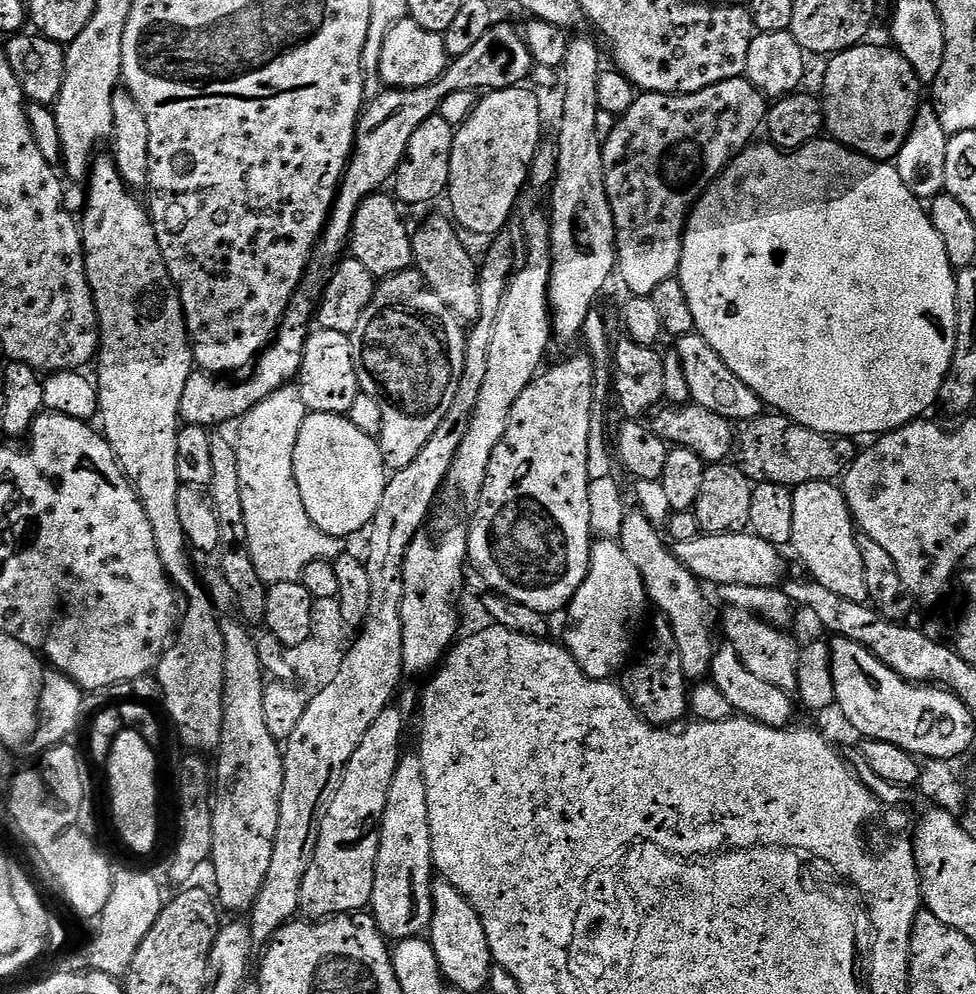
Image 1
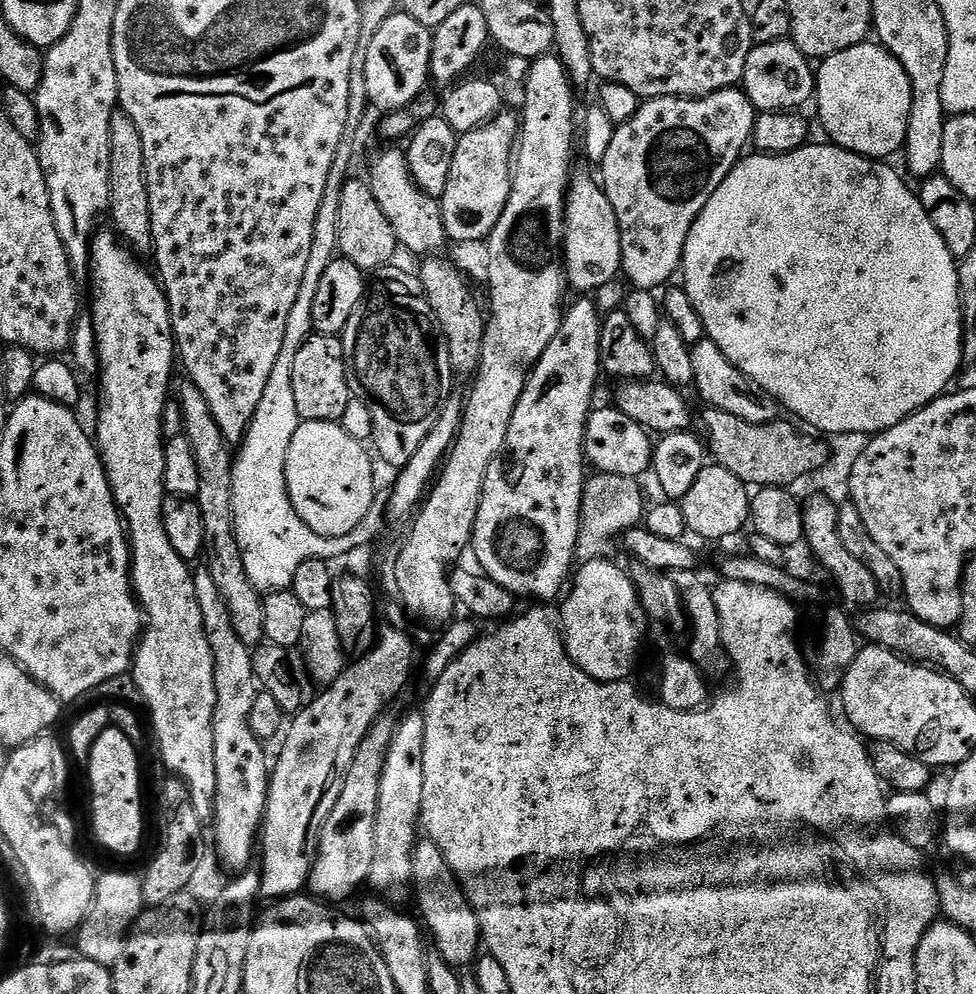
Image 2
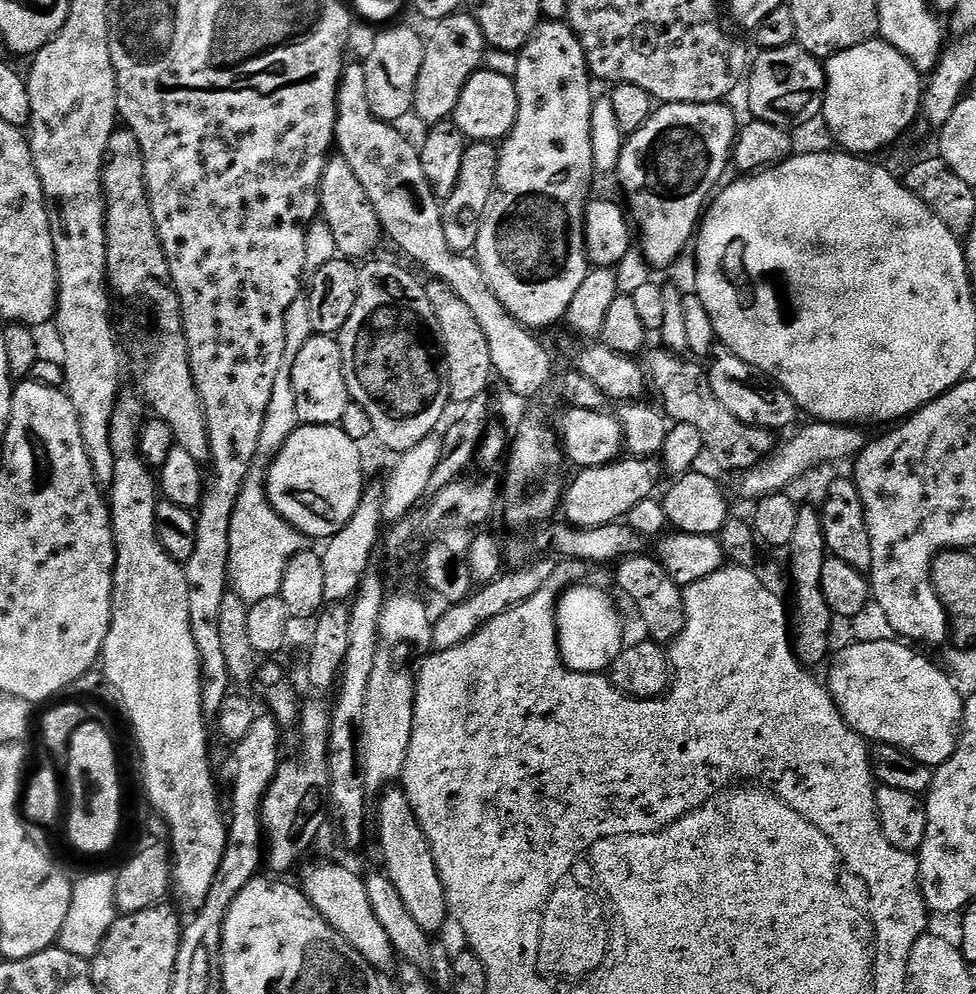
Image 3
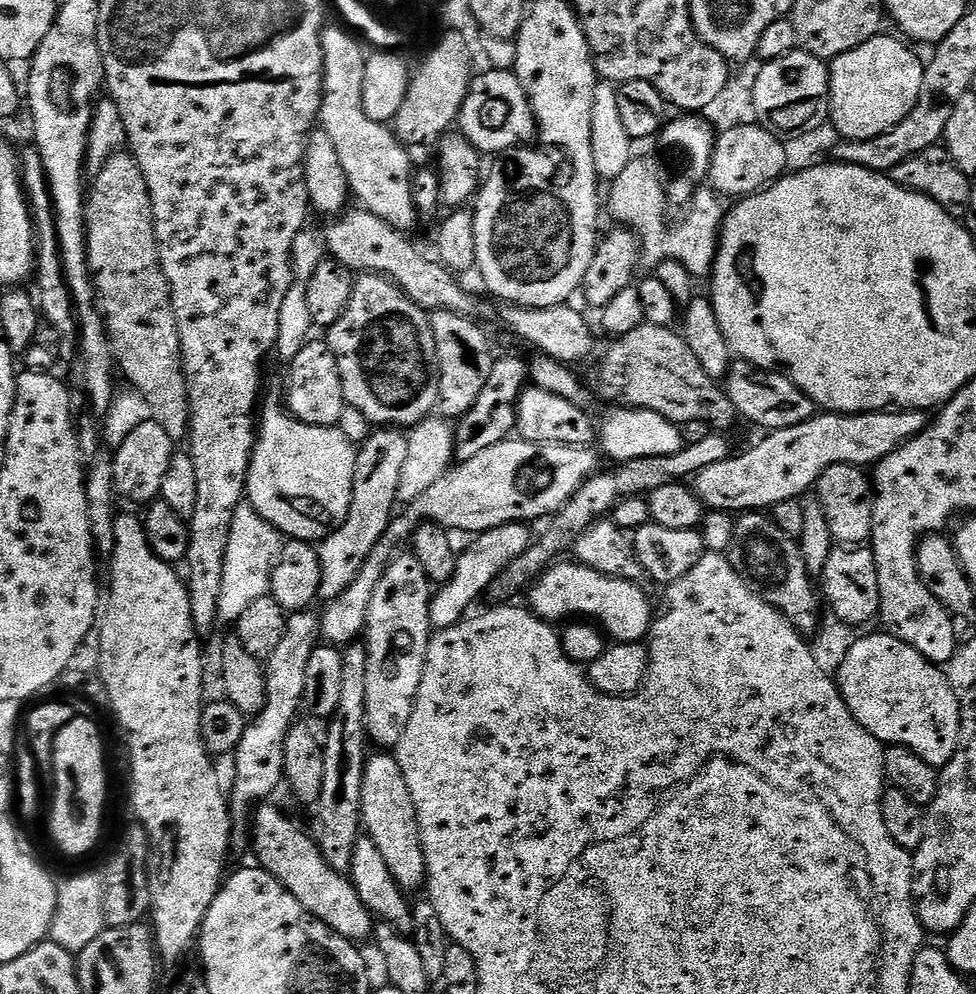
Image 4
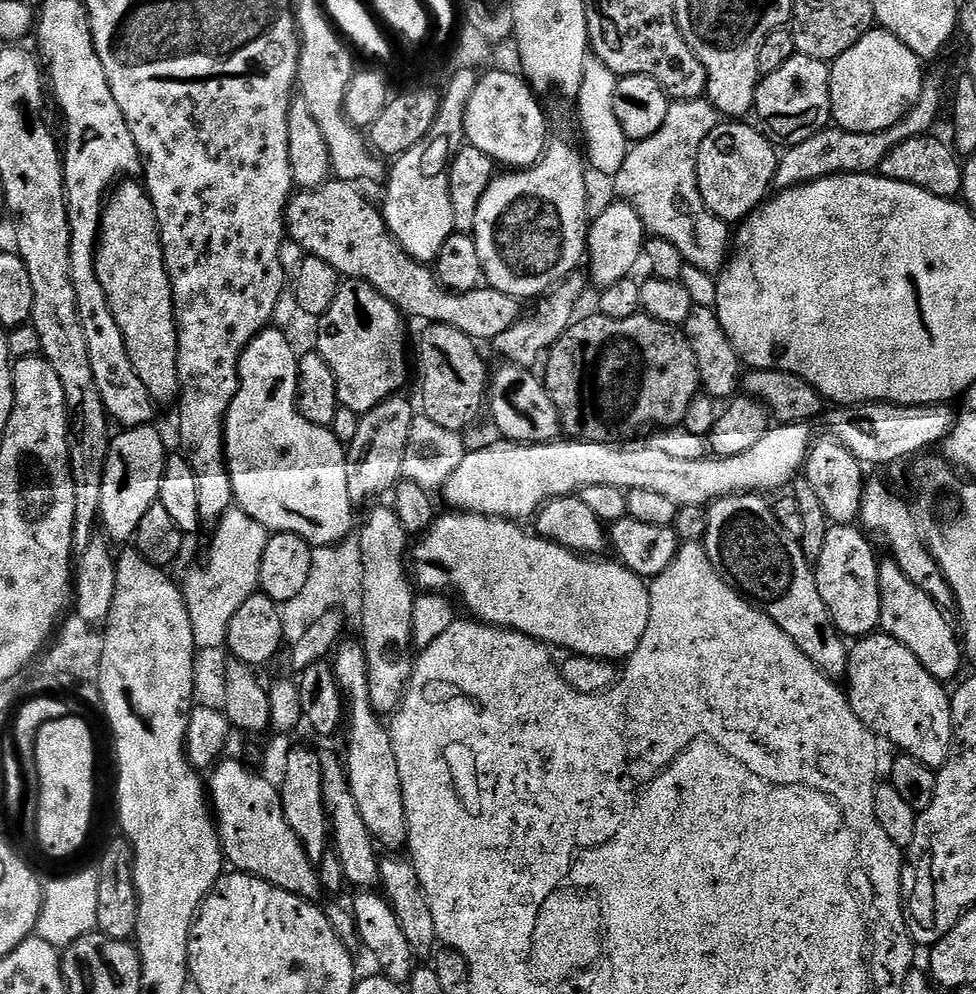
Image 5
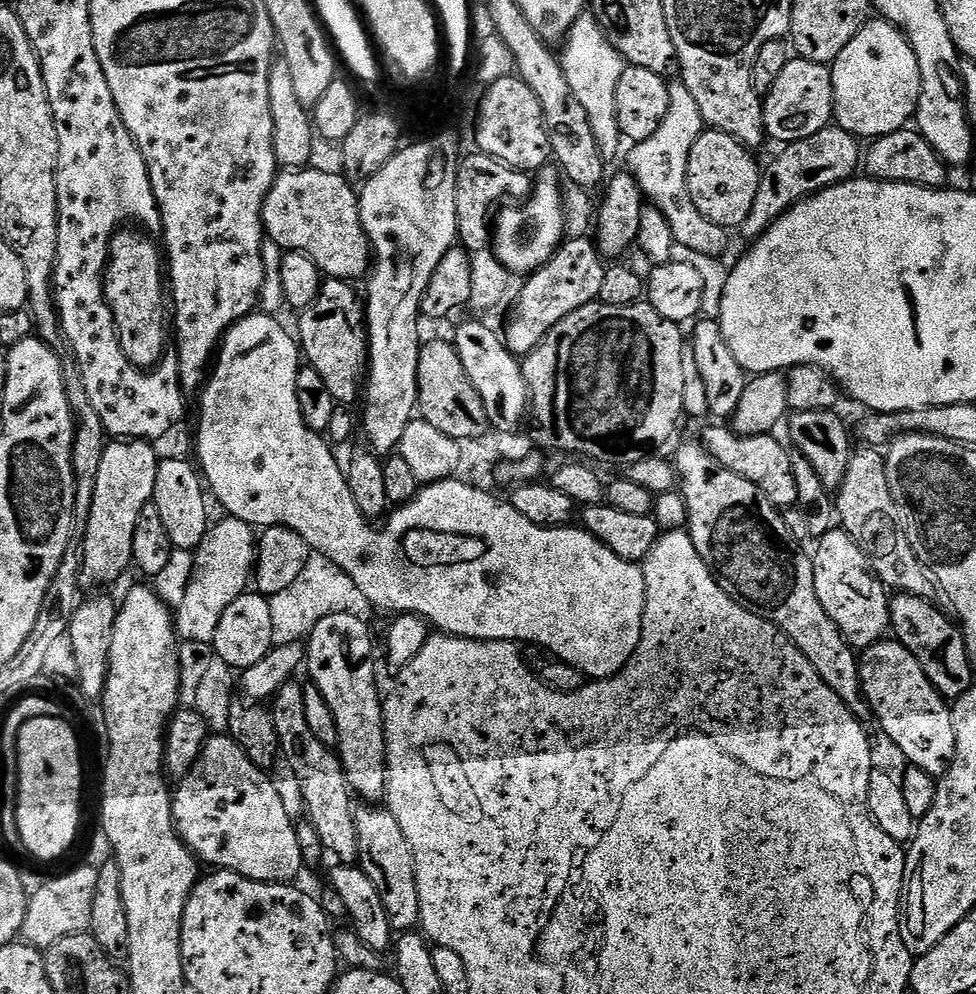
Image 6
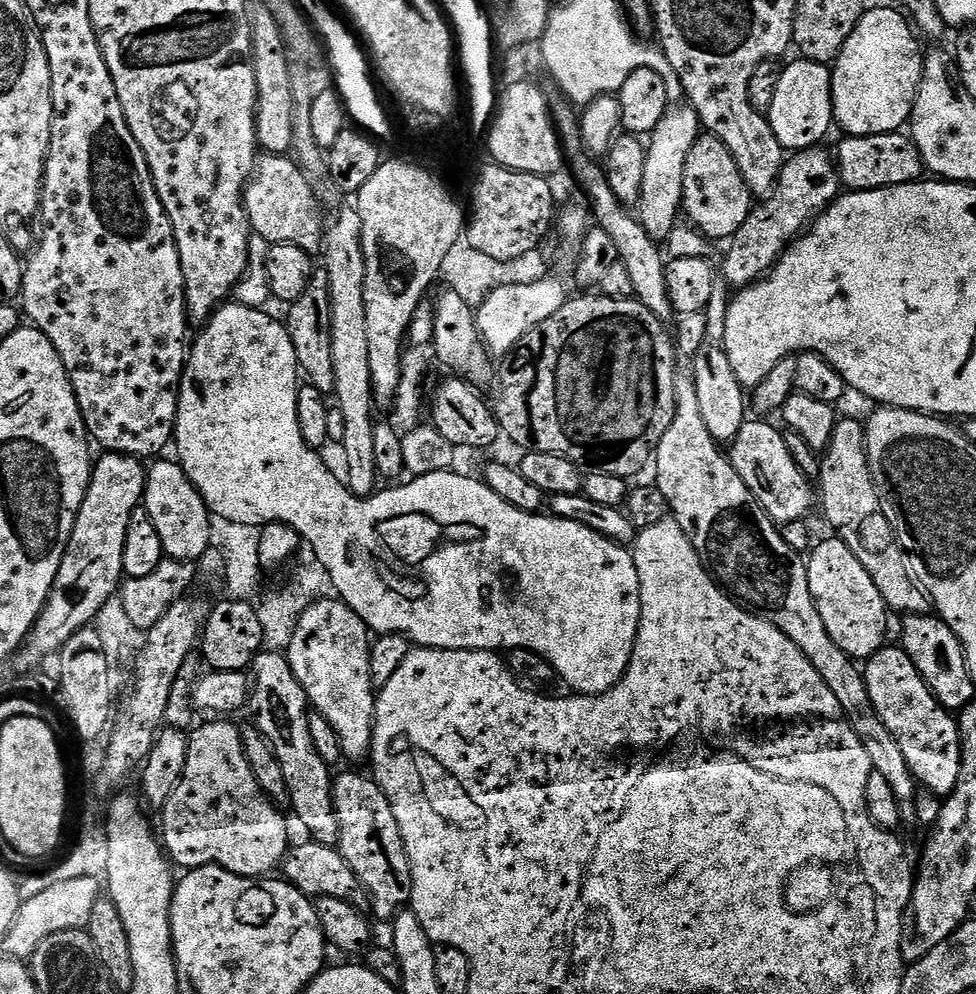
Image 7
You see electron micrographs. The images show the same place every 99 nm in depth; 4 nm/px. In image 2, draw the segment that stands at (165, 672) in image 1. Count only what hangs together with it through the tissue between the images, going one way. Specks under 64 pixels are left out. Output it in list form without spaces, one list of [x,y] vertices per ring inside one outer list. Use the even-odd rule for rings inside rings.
[[[104,230],[97,231],[92,237],[92,259],[88,262],[88,271],[90,281],[92,280],[92,313],[90,319],[96,330],[96,353],[98,355],[98,377],[100,376],[100,421],[96,424],[94,431],[94,443],[100,449],[100,460],[104,464],[104,469],[108,475],[108,481],[112,487],[112,493],[116,499],[116,505],[120,508],[120,515],[124,517],[126,525],[126,535],[128,543],[132,546],[132,578],[133,589],[146,613],[146,631],[136,649],[134,663],[130,669],[130,677],[136,683],[136,688],[140,691],[142,699],[148,703],[148,712],[152,715],[152,728],[156,731],[156,740],[160,743],[160,756],[164,759],[167,770],[173,776],[179,776],[184,785],[188,787],[192,794],[194,810],[202,818],[208,818],[213,815],[216,806],[216,767],[214,766],[214,714],[216,713],[216,679],[214,678],[214,658],[212,657],[212,647],[208,641],[206,623],[204,624],[204,612],[200,609],[202,598],[196,592],[196,581],[194,572],[189,561],[183,560],[170,544],[170,538],[166,536],[166,526],[163,522],[162,508],[164,506],[164,475],[166,474],[166,458],[164,457],[164,445],[166,439],[163,432],[163,412],[170,401],[168,387],[172,384],[172,367],[177,367],[178,353],[176,351],[176,336],[172,333],[172,315],[168,299],[164,293],[164,285],[154,275],[153,269],[143,264],[137,253],[129,248],[115,231]]]

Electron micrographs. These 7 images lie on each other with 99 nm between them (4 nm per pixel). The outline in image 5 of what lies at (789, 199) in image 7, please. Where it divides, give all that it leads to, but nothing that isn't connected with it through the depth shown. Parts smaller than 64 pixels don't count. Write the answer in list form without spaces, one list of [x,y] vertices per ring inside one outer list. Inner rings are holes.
[[[929,75],[924,81],[918,102],[897,124],[874,134],[858,134],[850,130],[842,130],[835,126],[823,128],[810,138],[795,141],[788,153],[781,155],[776,161],[777,189],[796,188],[800,184],[811,184],[823,176],[838,176],[841,174],[872,174],[880,169],[886,154],[894,150],[902,142],[910,138],[929,135],[940,116],[940,111],[946,108],[946,92],[936,76]]]

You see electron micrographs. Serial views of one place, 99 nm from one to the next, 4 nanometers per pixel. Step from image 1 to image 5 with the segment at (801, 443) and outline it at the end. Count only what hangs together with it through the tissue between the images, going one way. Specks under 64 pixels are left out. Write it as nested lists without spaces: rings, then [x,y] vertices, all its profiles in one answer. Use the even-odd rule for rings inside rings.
[[[599,314],[588,316],[585,320],[577,319],[571,328],[567,328],[558,338],[558,342],[552,345],[543,365],[542,379],[544,388],[550,394],[554,406],[560,415],[560,427],[565,437],[573,440],[585,440],[586,442],[598,442],[599,444],[610,444],[617,439],[616,432],[636,432],[639,428],[656,430],[659,428],[675,428],[683,425],[686,418],[686,410],[690,410],[692,401],[701,395],[702,385],[698,374],[698,362],[694,358],[694,350],[690,350],[690,342],[684,337],[683,331],[677,325],[658,322],[652,316],[637,314],[630,318],[606,318]]]

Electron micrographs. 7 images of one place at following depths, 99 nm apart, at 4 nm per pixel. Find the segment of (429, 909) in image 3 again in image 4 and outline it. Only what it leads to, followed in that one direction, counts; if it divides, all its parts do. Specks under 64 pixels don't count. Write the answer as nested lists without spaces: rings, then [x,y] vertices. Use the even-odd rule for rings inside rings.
[[[369,755],[364,766],[362,778],[362,806],[360,819],[363,831],[372,839],[374,846],[382,853],[386,866],[390,866],[390,874],[398,882],[398,886],[408,894],[415,888],[423,889],[426,884],[424,875],[424,851],[420,841],[420,827],[416,821],[414,798],[410,794],[410,786],[406,786],[406,778],[402,774],[402,766],[395,755]]]

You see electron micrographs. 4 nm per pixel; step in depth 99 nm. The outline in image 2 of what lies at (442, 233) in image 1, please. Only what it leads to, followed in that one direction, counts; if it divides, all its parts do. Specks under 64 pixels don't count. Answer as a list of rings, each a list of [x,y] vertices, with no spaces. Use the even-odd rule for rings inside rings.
[[[433,254],[423,261],[418,269],[422,295],[430,302],[430,310],[438,318],[438,322],[444,331],[444,337],[448,339],[450,350],[450,362],[453,373],[457,377],[475,377],[476,369],[480,367],[480,355],[484,345],[484,330],[486,327],[486,312],[480,309],[472,288],[468,285],[466,277],[460,273],[456,264],[443,260],[443,255]]]

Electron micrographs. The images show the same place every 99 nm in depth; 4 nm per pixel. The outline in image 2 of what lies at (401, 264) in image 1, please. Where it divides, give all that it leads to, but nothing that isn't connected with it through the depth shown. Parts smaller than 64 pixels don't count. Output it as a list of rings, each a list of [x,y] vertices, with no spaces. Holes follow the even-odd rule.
[[[353,178],[344,184],[342,206],[338,210],[338,242],[340,243],[339,255],[345,260],[354,262],[354,266],[364,269],[368,274],[375,273],[395,261],[392,259],[395,258],[396,252],[398,253],[398,241],[394,234],[394,226],[390,224],[386,214],[382,212],[382,206],[378,204],[378,198],[374,196],[374,190],[367,179]]]

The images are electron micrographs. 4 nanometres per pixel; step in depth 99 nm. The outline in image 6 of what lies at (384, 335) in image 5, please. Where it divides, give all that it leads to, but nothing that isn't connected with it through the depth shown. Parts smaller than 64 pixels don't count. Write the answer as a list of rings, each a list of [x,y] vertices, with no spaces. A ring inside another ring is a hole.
[[[325,279],[318,298],[300,316],[298,343],[307,367],[318,370],[322,382],[330,389],[337,405],[352,406],[362,392],[362,381],[368,367],[368,330],[364,305],[351,283],[346,280]]]

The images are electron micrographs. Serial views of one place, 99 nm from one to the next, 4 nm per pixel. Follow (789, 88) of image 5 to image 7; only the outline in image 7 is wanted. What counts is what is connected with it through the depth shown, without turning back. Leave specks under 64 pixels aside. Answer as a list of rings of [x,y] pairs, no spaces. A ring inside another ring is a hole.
[[[796,58],[789,68],[785,67],[778,78],[778,90],[774,90],[774,102],[766,113],[770,126],[774,130],[774,138],[786,150],[810,148],[821,143],[820,139],[834,128],[832,114],[832,73],[829,65],[819,64],[813,60]]]

